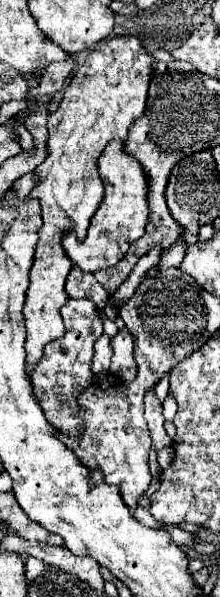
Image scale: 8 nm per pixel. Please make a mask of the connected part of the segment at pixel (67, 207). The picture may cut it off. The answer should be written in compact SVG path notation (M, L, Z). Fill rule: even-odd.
M113 37L111 41L103 41L103 45L99 45L99 47L101 49L95 49L87 55L87 61L83 63L83 67L77 67L75 75L71 77L71 83L67 85L67 89L63 93L59 109L49 115L49 121L47 121L47 129L49 129L47 157L33 171L37 177L37 185L29 193L29 197L39 201L43 225L39 229L39 241L35 247L35 261L33 261L33 267L29 273L31 285L27 289L27 301L23 307L25 327L27 327L27 343L25 343L25 351L27 351L25 373L27 375L31 375L33 369L37 367L37 361L43 355L43 347L49 341L55 341L55 339L65 335L65 325L63 325L59 309L69 299L63 285L65 285L65 279L73 267L73 261L63 251L61 239L65 233L75 233L79 241L85 239L89 221L91 221L93 213L97 211L97 207L103 199L103 193L105 193L105 187L103 187L101 177L97 173L97 159L111 139L123 139L125 141L125 135L129 133L129 123L133 123L133 119L137 119L137 115L143 115L143 111L145 111L145 95L147 95L151 71L153 71L151 69L153 57L145 53L145 49L141 47L141 43L135 37Z

